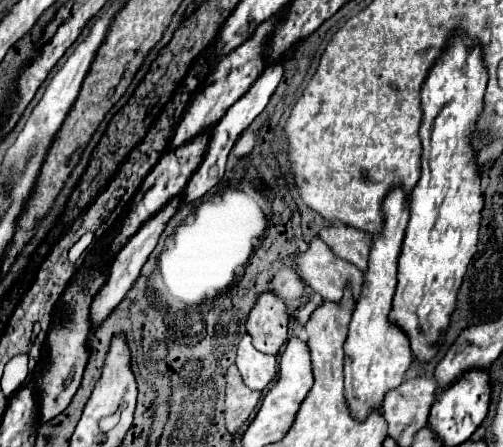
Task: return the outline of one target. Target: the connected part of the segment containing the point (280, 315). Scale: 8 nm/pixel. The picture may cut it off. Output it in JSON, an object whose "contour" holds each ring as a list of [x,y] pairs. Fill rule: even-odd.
{"contour":[[[265,292],[255,302],[249,320],[247,332],[253,338],[253,346],[265,354],[277,354],[287,340],[287,308],[281,298],[271,292]]]}

